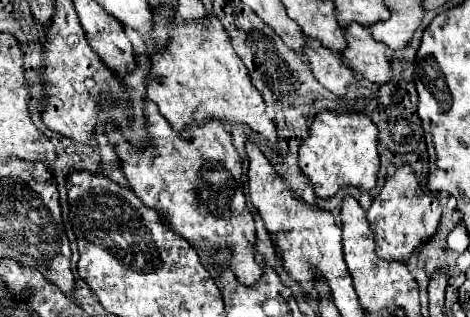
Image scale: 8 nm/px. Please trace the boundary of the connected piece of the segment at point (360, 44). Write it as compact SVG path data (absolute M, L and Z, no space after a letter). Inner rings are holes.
M361 24L343 26L343 36L347 48L341 50L341 60L359 76L385 84L391 80L389 58L385 56L385 46L373 40L369 28Z

